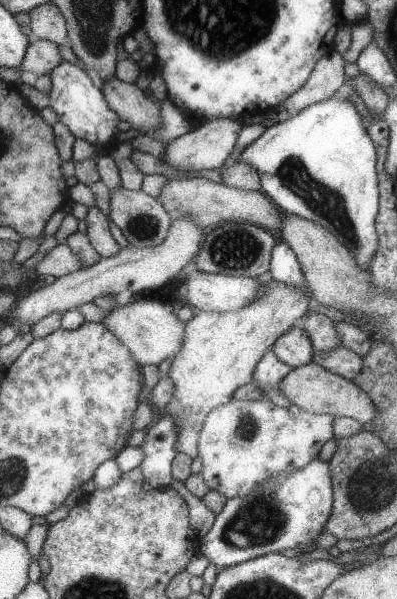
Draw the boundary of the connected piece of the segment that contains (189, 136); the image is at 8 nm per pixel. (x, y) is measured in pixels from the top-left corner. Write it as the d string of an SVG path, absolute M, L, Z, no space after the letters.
M230 118L202 122L192 132L176 137L166 146L163 146L164 152L159 161L163 165L168 165L181 172L219 170L226 160L226 156L232 152L242 126L243 124L240 121Z

